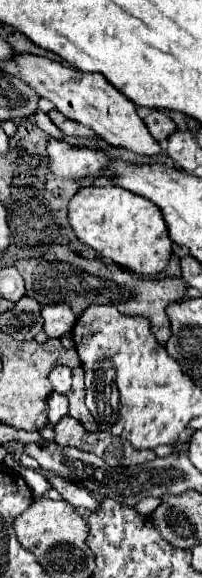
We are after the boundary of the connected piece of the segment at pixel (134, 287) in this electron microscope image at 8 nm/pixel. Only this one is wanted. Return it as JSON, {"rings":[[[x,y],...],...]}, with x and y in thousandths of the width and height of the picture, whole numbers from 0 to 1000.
{"rings":[[[267,422],[208,446],[99,450],[79,467],[129,484],[129,512],[178,516],[198,529],[228,526],[347,526],[376,547],[406,543],[446,526],[574,526],[574,533],[624,547],[723,547],[752,557],[752,571],[792,599],[822,599],[842,585],[842,554],[822,547],[822,529],[911,516],[921,488],[901,481],[812,481],[812,484],[713,484],[653,474],[584,457],[525,457],[495,446],[436,450],[347,436],[337,426]]]}

